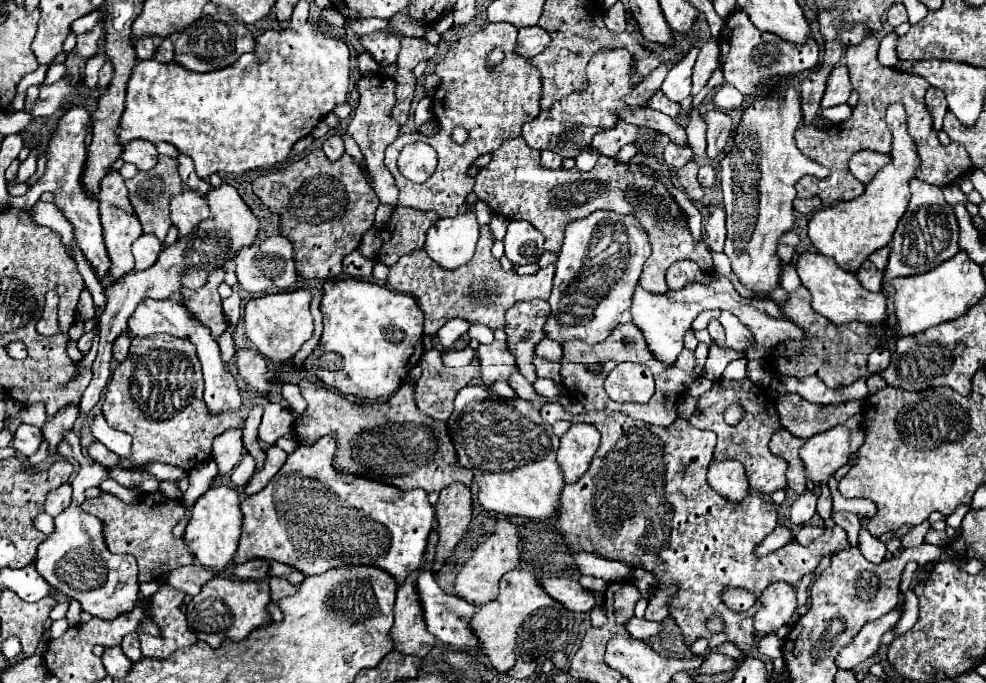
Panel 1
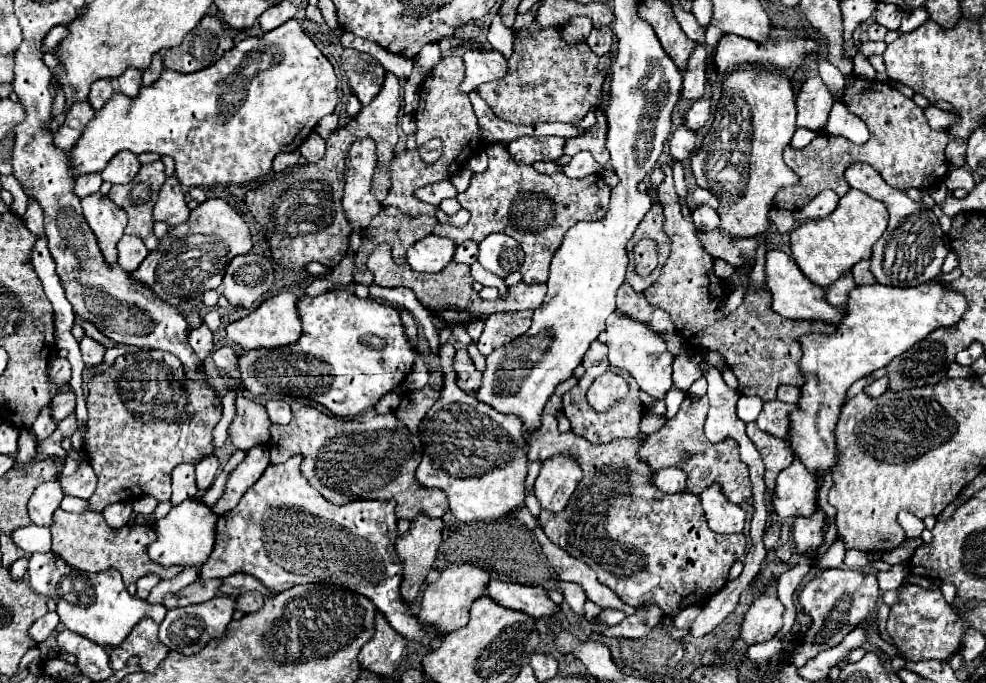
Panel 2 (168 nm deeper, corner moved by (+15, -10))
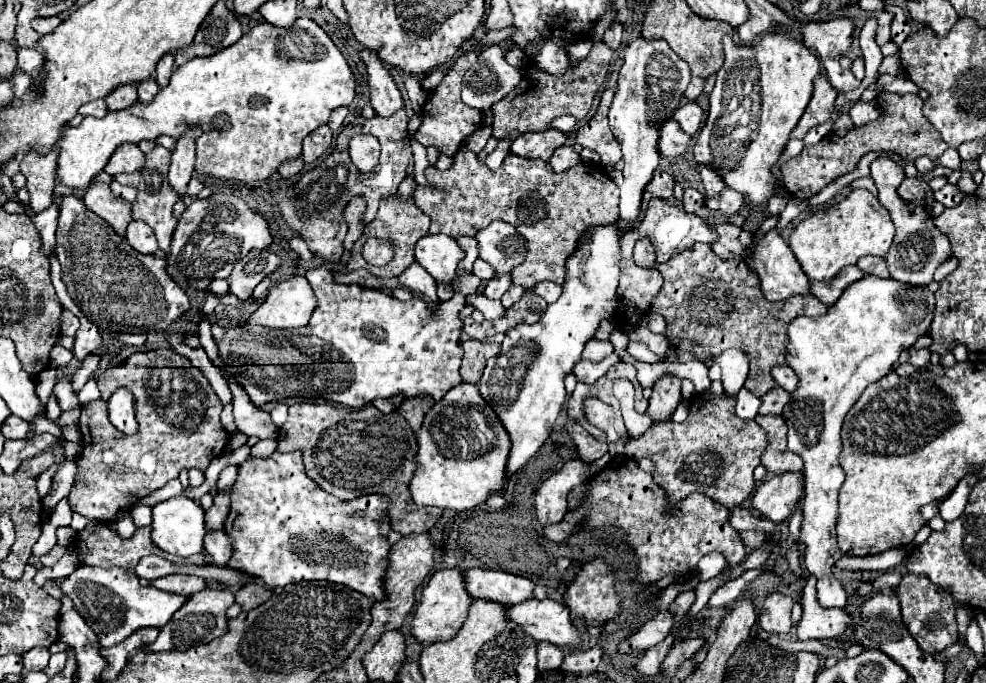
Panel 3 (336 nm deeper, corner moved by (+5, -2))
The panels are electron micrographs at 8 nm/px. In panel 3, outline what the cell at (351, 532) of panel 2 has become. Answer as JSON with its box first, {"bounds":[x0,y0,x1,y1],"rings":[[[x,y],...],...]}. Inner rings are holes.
{"bounds":[224,451,390,601],"rings":[[[292,451],[292,453],[274,453],[270,455],[268,459],[252,459],[248,457],[242,465],[240,465],[240,471],[238,471],[238,479],[234,483],[234,489],[232,489],[232,509],[224,521],[224,531],[226,535],[230,537],[232,541],[232,557],[228,561],[228,567],[230,569],[238,569],[238,571],[244,571],[252,577],[258,577],[262,579],[268,587],[284,587],[288,583],[300,583],[300,581],[314,581],[314,579],[322,579],[322,581],[332,581],[332,583],[342,583],[346,587],[352,587],[364,595],[368,595],[370,599],[374,601],[384,601],[386,599],[386,591],[384,591],[384,577],[386,577],[386,571],[388,571],[388,549],[390,549],[390,543],[388,543],[388,533],[390,533],[390,525],[386,525],[386,515],[388,515],[388,505],[390,505],[390,499],[386,495],[362,495],[354,501],[342,501],[342,499],[336,499],[334,495],[326,493],[322,487],[318,487],[304,471],[304,463],[302,463],[302,453],[300,451]]]}

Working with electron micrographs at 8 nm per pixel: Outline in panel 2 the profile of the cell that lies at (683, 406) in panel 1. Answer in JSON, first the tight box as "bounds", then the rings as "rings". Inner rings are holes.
{"bounds":[640,413,666,435],"rings":[[[646,413],[646,415],[642,417],[642,421],[640,421],[640,431],[646,433],[646,435],[650,435],[650,433],[658,431],[664,423],[666,423],[666,417],[662,417],[662,415],[648,415],[648,413]]]}

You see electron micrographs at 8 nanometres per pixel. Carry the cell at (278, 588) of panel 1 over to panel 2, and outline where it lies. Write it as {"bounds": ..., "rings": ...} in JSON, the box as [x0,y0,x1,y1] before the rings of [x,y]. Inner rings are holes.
{"bounds":[234,593,264,613],"rings":[[[242,593],[240,597],[236,597],[236,605],[234,609],[242,611],[242,613],[252,613],[252,611],[258,611],[262,609],[264,605],[264,597],[260,593]]]}

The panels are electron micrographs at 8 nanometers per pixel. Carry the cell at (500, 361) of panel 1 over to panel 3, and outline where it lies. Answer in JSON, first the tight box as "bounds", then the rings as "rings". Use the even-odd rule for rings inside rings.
{"bounds":[460,339,498,385],"rings":[[[468,339],[462,343],[462,349],[464,349],[464,357],[462,357],[460,375],[466,383],[476,385],[482,377],[482,369],[486,365],[486,361],[498,353],[498,345],[492,341]]]}

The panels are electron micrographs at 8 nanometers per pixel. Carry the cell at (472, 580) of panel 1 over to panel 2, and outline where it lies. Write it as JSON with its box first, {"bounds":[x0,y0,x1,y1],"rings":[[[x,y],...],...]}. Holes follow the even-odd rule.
{"bounds":[418,565,490,635],"rings":[[[456,565],[456,567],[444,569],[440,573],[440,579],[426,587],[424,597],[422,597],[422,609],[418,613],[418,621],[422,621],[422,625],[436,629],[440,635],[446,635],[446,633],[452,633],[452,631],[464,627],[468,623],[470,605],[478,597],[484,595],[488,581],[490,581],[488,571],[484,571],[476,565]]]}

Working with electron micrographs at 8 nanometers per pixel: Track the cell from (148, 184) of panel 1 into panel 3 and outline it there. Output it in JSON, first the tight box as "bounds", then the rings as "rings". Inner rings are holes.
{"bounds":[116,145,178,253],"rings":[[[156,145],[154,151],[146,155],[146,163],[144,163],[144,167],[140,171],[116,177],[118,183],[130,185],[130,187],[134,187],[138,191],[138,197],[132,203],[134,205],[132,219],[134,221],[144,221],[144,223],[148,223],[154,229],[156,239],[158,239],[158,247],[164,253],[168,253],[168,249],[170,249],[170,239],[172,239],[172,233],[174,233],[176,223],[178,223],[178,219],[170,217],[170,211],[172,211],[174,203],[178,201],[178,197],[174,197],[174,193],[170,193],[170,185],[166,181],[166,177],[168,177],[168,165],[170,165],[170,151]]]}

